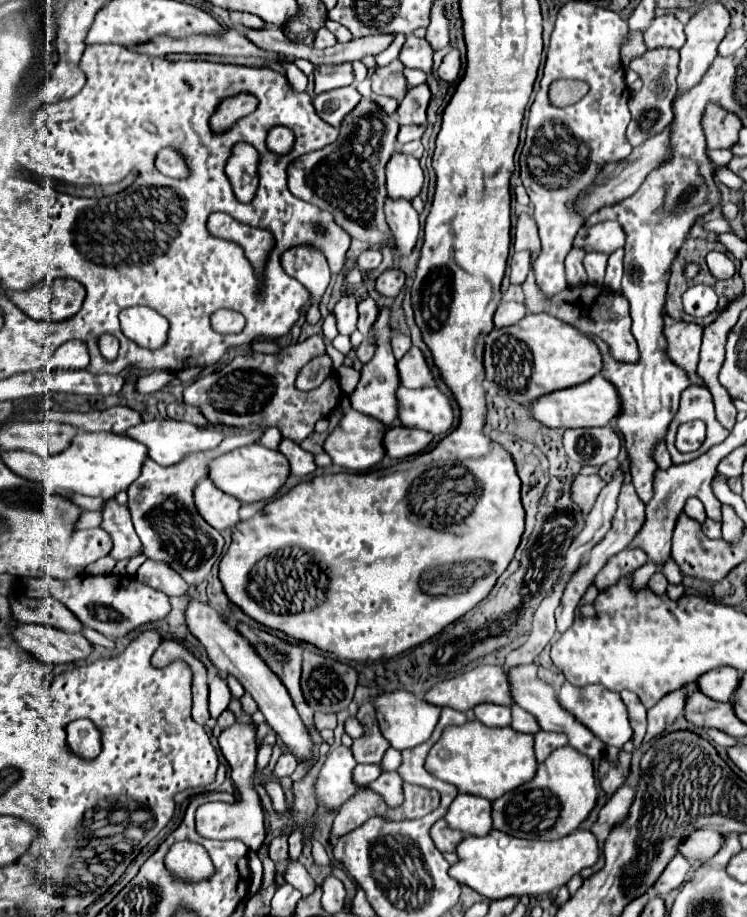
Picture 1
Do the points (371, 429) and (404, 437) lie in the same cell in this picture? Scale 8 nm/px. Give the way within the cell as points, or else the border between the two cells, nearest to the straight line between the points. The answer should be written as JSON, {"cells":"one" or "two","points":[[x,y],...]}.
{"cells":"two","points":[[386,427],[382,441],[382,443],[384,444],[386,458]]}

